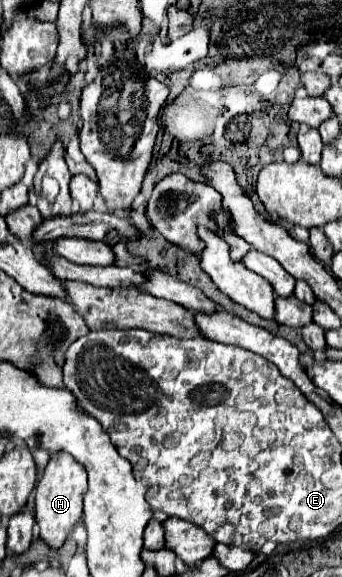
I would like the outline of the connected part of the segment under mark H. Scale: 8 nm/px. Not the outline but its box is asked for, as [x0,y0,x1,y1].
[34,452,86,548]

